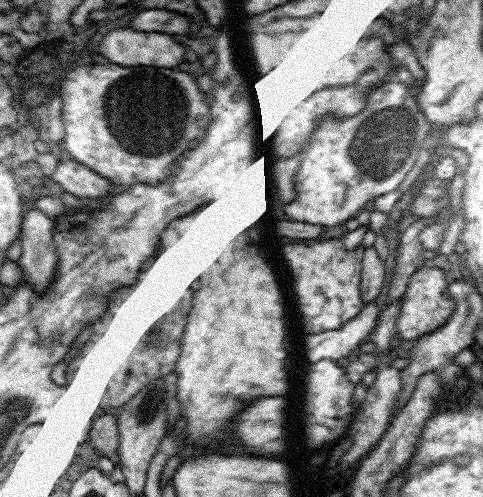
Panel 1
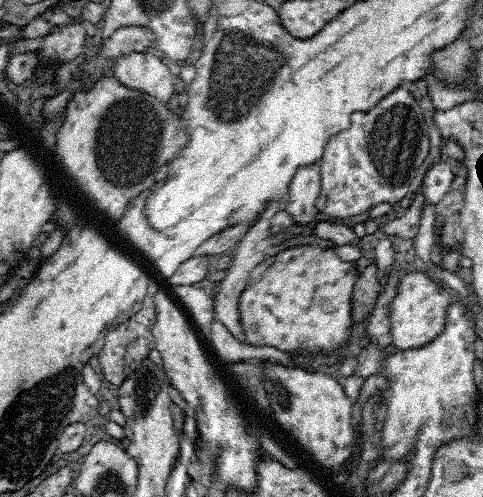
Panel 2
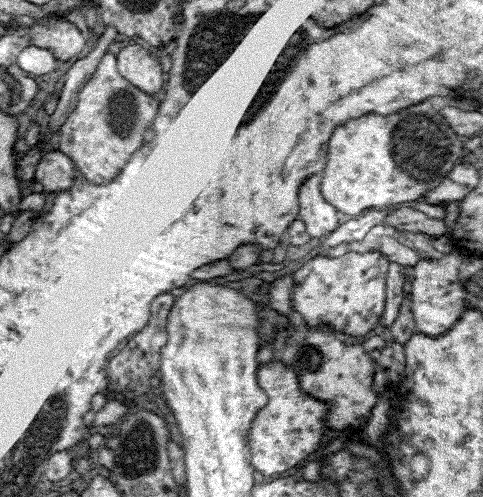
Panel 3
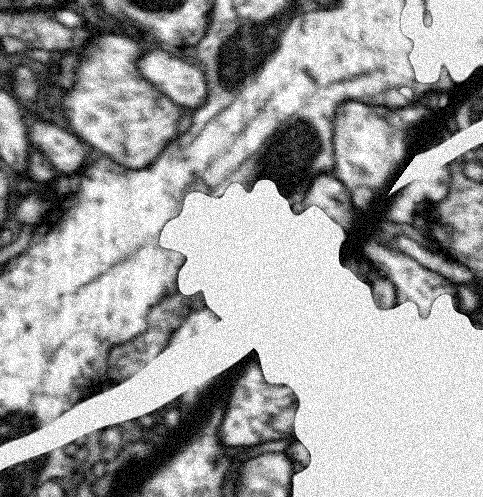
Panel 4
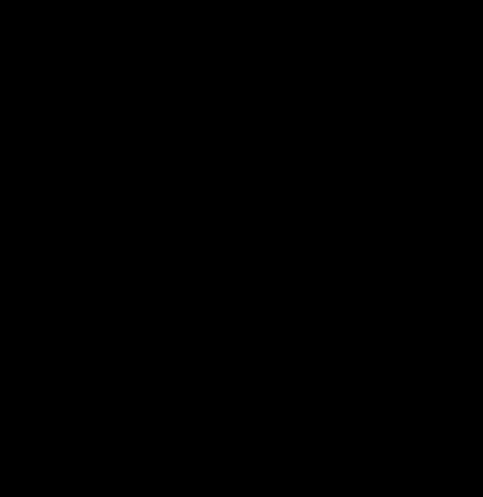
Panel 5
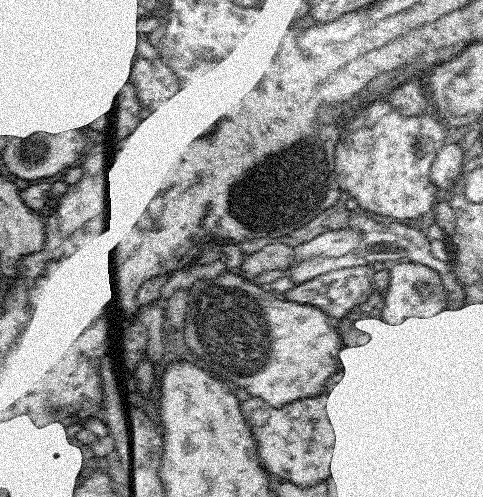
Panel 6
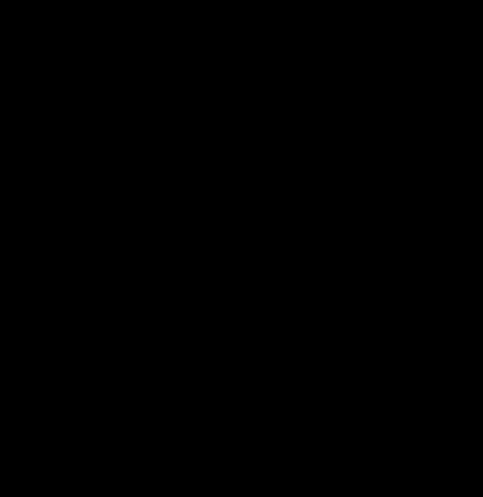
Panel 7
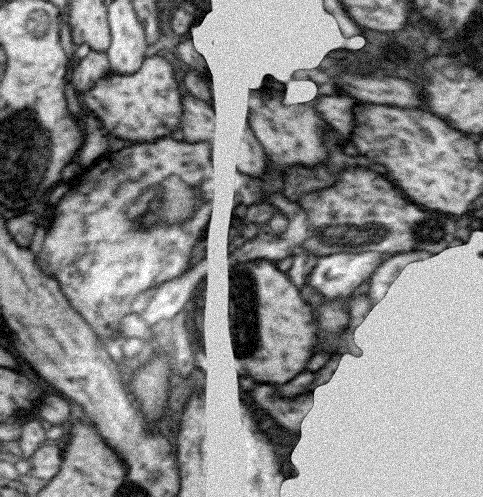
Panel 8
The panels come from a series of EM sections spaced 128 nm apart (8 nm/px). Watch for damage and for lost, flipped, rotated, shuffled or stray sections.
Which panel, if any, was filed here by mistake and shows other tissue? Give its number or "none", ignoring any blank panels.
none

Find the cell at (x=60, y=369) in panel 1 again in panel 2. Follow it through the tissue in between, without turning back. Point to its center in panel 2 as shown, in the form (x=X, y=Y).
(x=91, y=379)

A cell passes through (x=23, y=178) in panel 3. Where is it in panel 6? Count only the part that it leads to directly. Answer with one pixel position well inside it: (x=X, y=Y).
(x=35, y=198)

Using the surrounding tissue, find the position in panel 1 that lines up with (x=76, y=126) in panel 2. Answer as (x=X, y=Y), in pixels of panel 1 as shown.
(x=86, y=97)

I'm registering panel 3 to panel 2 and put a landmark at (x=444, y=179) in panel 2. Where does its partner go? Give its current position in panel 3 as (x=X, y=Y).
(x=472, y=177)

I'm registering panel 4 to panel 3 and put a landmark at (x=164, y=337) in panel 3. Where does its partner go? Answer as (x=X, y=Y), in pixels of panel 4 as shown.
(x=162, y=342)

